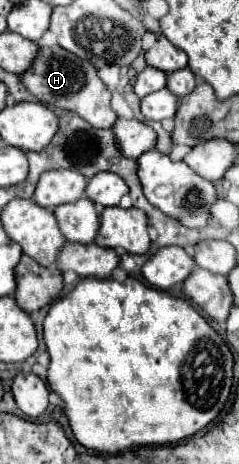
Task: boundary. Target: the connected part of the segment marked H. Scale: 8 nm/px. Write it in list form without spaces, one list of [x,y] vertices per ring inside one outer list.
[[[61,46],[55,48],[41,48],[39,56],[35,60],[35,66],[31,66],[29,72],[21,76],[25,88],[43,104],[73,110],[77,116],[85,118],[95,128],[113,128],[117,114],[111,108],[111,92],[97,76],[97,70],[91,62],[85,62],[77,58],[75,54],[69,54]]]

